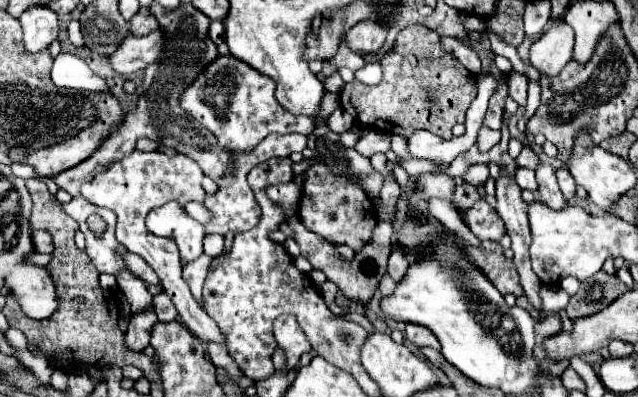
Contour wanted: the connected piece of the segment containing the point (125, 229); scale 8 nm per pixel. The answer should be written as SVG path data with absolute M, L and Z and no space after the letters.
M133 151L133 153L125 155L123 161L113 163L105 173L99 173L89 183L85 183L81 187L81 195L89 203L93 203L97 207L107 207L107 209L115 211L115 215L117 215L117 231L115 231L117 233L117 241L123 247L127 247L127 251L137 253L139 257L143 257L153 267L153 271L157 273L157 277L163 283L165 293L175 303L185 327L193 335L197 335L201 341L225 343L223 333L209 319L209 315L197 305L197 301L193 299L193 295L189 291L189 285L181 277L177 245L171 239L153 235L145 225L147 213L151 209L167 203L167 201L179 201L181 205L185 205L189 201L203 203L205 189L203 189L201 181L203 181L201 167L193 159L189 159L185 155L167 157L167 155L159 153L159 151L151 151L151 153Z

